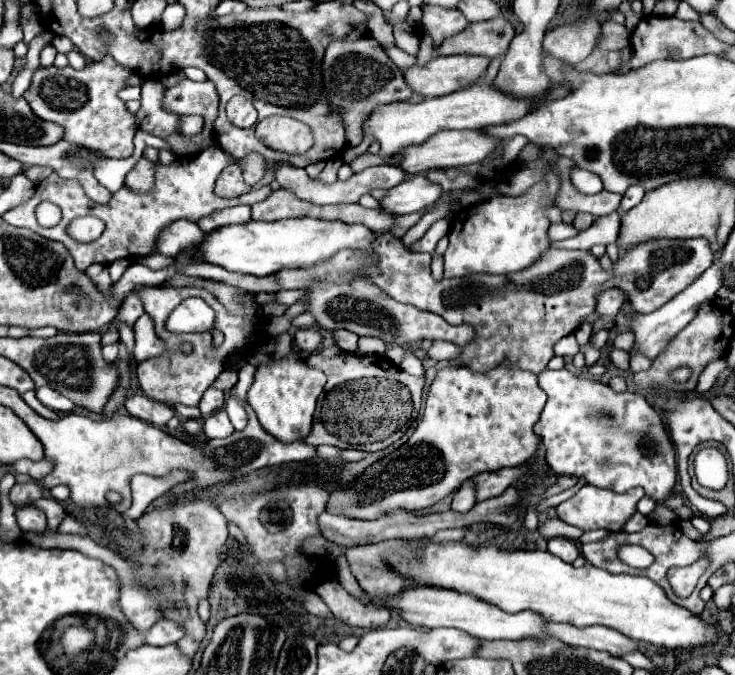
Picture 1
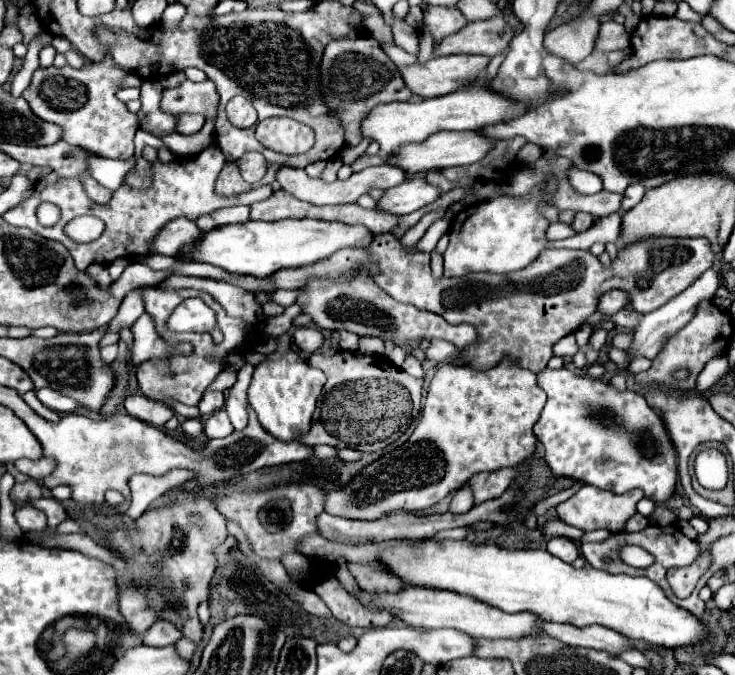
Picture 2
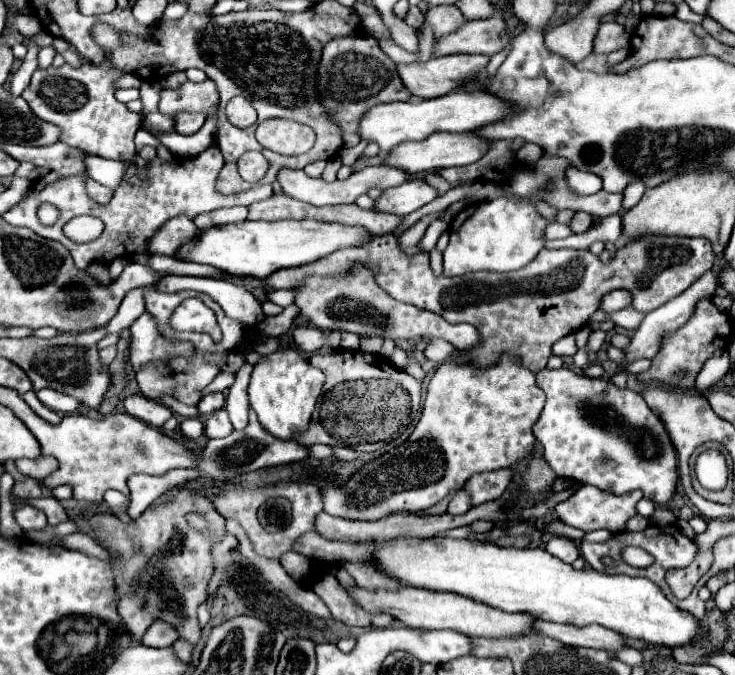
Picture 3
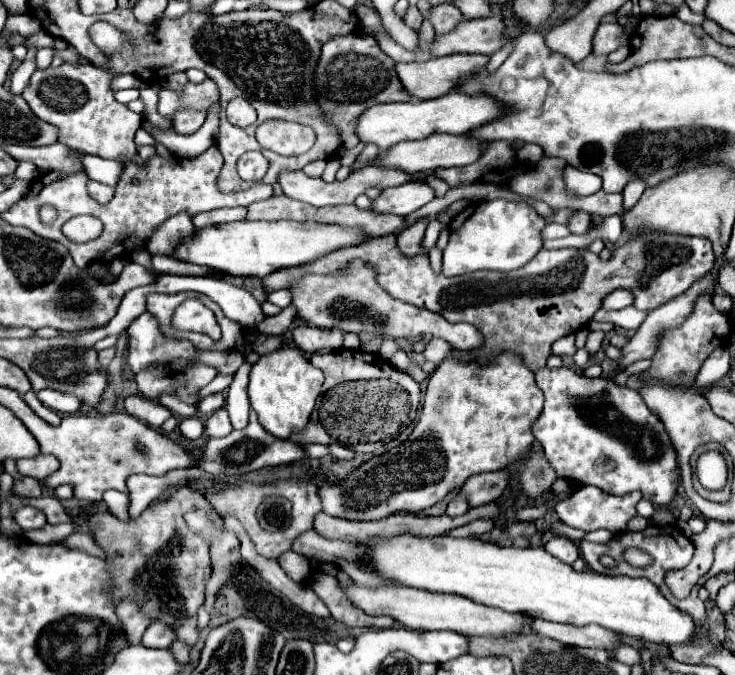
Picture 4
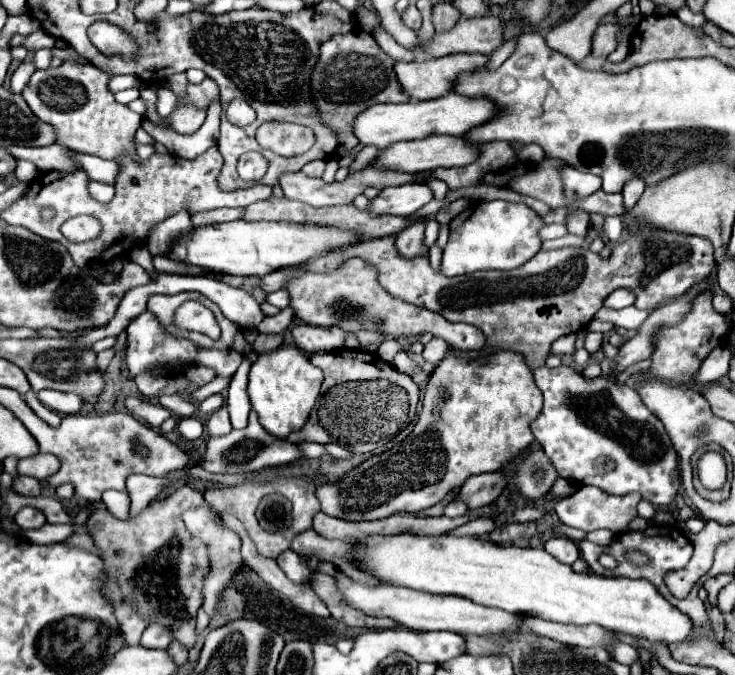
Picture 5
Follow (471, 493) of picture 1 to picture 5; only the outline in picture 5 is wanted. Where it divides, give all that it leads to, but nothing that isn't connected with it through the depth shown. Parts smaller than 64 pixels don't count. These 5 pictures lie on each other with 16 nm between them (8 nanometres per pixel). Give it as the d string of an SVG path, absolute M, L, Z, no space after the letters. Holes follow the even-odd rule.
M452 500L452 502L446 506L446 510L444 510L444 514L450 516L450 518L462 516L462 514L466 514L466 512L468 512L468 506L466 506L462 500Z

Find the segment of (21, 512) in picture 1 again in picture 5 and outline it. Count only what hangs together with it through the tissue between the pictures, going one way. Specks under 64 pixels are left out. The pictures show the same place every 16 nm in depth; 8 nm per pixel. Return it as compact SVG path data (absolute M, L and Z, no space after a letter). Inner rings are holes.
M26 506L26 508L20 508L16 514L14 514L14 520L16 524L22 528L22 530L32 530L32 528L42 528L46 524L46 516L32 508L32 506Z

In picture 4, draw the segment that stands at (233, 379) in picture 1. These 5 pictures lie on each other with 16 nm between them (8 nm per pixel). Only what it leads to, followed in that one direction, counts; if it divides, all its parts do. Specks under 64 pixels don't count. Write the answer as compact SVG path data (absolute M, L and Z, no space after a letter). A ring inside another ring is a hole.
M218 374L212 382L198 391L198 402L212 393L222 392L225 388L228 388L230 386L232 381L233 375Z

